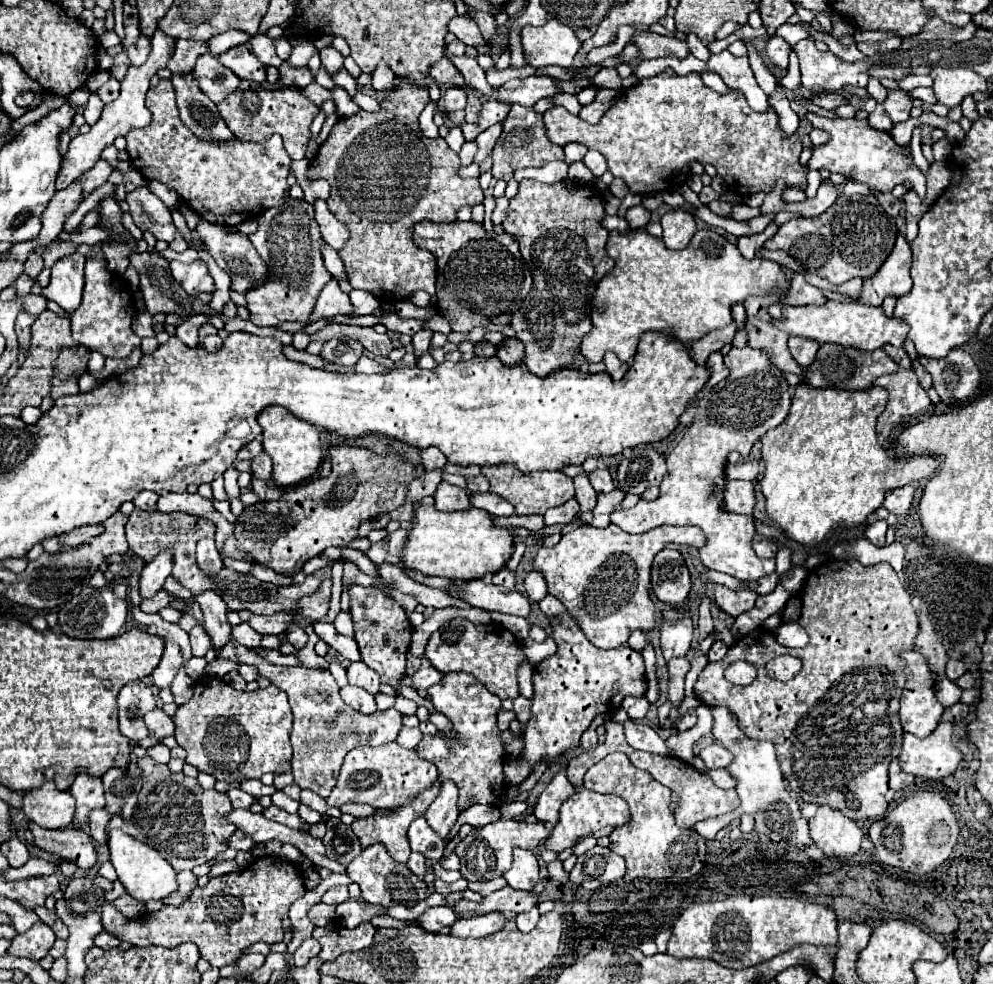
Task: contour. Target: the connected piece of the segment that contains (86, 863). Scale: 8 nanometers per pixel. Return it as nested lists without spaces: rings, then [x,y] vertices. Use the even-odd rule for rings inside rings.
[[[28,823],[28,829],[34,835],[34,843],[40,849],[50,853],[58,853],[60,857],[76,863],[80,869],[90,869],[96,863],[96,849],[90,839],[80,829],[64,829],[64,831],[50,831],[42,829],[36,823]]]

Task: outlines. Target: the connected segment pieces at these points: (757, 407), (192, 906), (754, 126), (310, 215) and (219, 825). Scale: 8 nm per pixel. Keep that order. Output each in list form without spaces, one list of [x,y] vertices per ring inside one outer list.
[[[732,347],[730,353],[724,357],[724,365],[728,367],[730,375],[720,381],[712,391],[708,391],[702,399],[696,403],[696,417],[692,425],[688,427],[682,441],[672,449],[672,453],[666,457],[668,475],[664,477],[660,485],[660,497],[656,501],[640,501],[632,509],[616,509],[610,517],[614,525],[618,525],[626,533],[644,533],[660,525],[694,525],[700,527],[706,535],[704,547],[700,547],[700,559],[708,569],[716,569],[722,573],[728,573],[736,579],[750,579],[758,581],[758,577],[766,577],[774,573],[776,561],[774,559],[760,559],[752,551],[752,537],[756,533],[754,519],[748,515],[734,515],[724,507],[724,469],[726,469],[726,457],[732,451],[738,451],[742,457],[748,457],[752,445],[770,429],[780,425],[790,409],[790,385],[786,383],[780,369],[776,369],[764,351],[742,347]]]
[[[260,857],[250,867],[226,875],[210,877],[206,887],[196,887],[192,895],[178,907],[164,905],[158,913],[144,913],[138,919],[124,917],[114,901],[106,901],[102,907],[104,931],[112,933],[120,941],[128,941],[134,947],[160,945],[174,949],[186,941],[196,943],[200,957],[212,967],[234,965],[240,951],[256,941],[278,943],[284,939],[282,919],[288,907],[306,893],[302,871],[280,857]]]
[[[666,69],[654,77],[638,81],[632,89],[626,89],[618,95],[616,103],[604,113],[604,117],[596,125],[588,125],[580,117],[568,113],[564,107],[556,105],[544,113],[544,125],[548,139],[554,145],[582,143],[588,149],[594,149],[606,157],[608,171],[614,177],[620,177],[628,189],[636,195],[648,195],[658,191],[670,191],[680,183],[690,179],[690,163],[700,161],[702,165],[714,165],[720,177],[726,181],[730,189],[740,193],[742,197],[750,197],[752,193],[770,193],[778,179],[784,181],[788,189],[806,191],[806,169],[800,167],[798,157],[802,151],[800,137],[784,137],[778,127],[778,115],[774,111],[756,113],[750,109],[746,97],[740,91],[720,95],[708,89],[702,83],[700,73],[676,75],[672,69]]]
[[[288,197],[286,203],[278,209],[272,207],[258,215],[258,229],[256,233],[248,235],[248,239],[252,241],[268,269],[266,279],[244,293],[252,323],[262,327],[278,325],[282,321],[300,321],[304,325],[310,325],[310,315],[316,307],[318,295],[332,279],[332,275],[324,267],[320,251],[324,239],[314,219],[314,207],[304,199]]]
[[[150,755],[138,759],[138,767],[142,769],[142,791],[132,821],[122,825],[128,835],[152,845],[176,871],[208,863],[226,849],[230,837],[230,823],[224,819],[226,811],[230,811],[228,795],[202,789],[194,777],[172,773],[168,765],[156,763]]]

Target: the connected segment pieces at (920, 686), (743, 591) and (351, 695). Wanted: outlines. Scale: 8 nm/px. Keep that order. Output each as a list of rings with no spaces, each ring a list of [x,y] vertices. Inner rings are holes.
[[[902,651],[900,657],[910,669],[900,699],[900,721],[904,731],[926,737],[938,727],[946,707],[936,699],[936,681],[926,659],[918,651]]]
[[[716,583],[712,591],[712,601],[732,617],[738,617],[740,613],[750,611],[756,599],[758,599],[758,593],[752,591],[746,583],[740,589],[728,589],[726,585]]]
[[[346,685],[346,687],[340,689],[340,695],[342,695],[342,699],[344,699],[352,709],[356,709],[356,711],[360,711],[360,713],[374,713],[374,711],[376,711],[374,695],[370,695],[370,693],[364,691],[364,689]]]

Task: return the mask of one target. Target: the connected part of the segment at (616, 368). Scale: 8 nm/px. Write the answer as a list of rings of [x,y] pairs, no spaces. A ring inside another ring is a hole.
[[[606,353],[604,363],[606,363],[606,373],[612,377],[612,381],[620,381],[628,371],[628,363],[622,363],[614,353]]]

